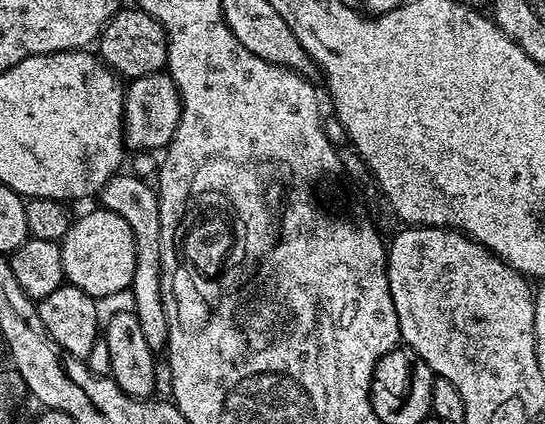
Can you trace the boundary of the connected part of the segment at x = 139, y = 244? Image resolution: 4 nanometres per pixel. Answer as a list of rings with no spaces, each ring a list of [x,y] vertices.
[[[118,174],[111,177],[101,187],[99,193],[100,207],[111,210],[131,226],[131,234],[135,234],[135,278],[131,289],[133,304],[131,311],[139,318],[139,326],[143,330],[143,339],[151,346],[154,354],[160,353],[168,345],[167,314],[163,310],[163,294],[161,293],[161,247],[159,246],[159,202],[152,183],[140,180],[137,176]]]

